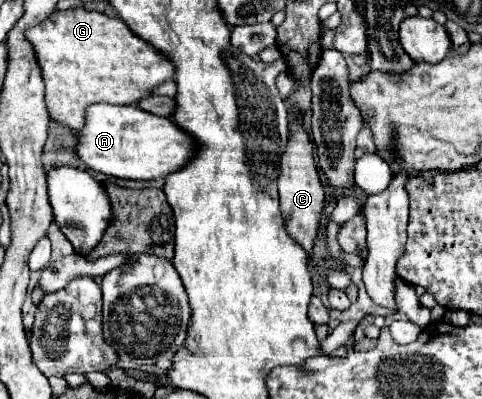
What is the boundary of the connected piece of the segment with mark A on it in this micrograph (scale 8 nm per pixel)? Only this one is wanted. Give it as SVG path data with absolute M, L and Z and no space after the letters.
M91 104L85 110L85 126L77 132L75 152L95 172L127 180L155 180L187 164L195 152L195 142L171 118L155 116L135 106Z

